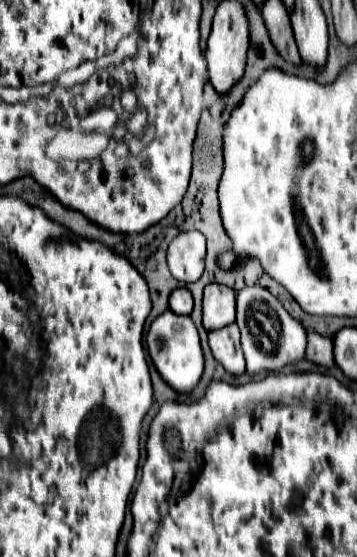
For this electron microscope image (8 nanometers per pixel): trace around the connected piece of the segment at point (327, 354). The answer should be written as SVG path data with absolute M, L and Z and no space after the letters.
M308 333L308 349L306 349L306 359L324 365L324 367L334 367L334 343L328 337L322 337L318 333Z

